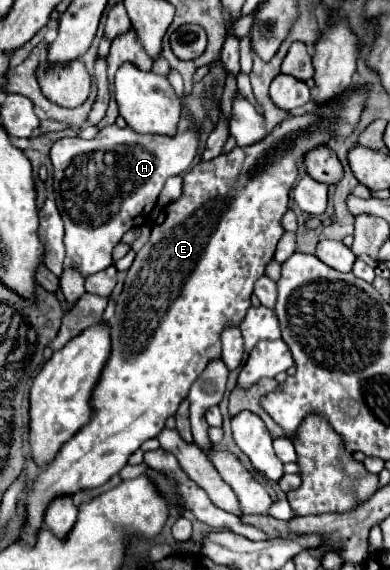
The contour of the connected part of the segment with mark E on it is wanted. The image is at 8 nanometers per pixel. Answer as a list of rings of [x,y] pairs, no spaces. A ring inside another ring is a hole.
[[[364,90],[346,92],[332,102],[332,106],[314,106],[314,110],[284,120],[264,138],[264,142],[248,146],[248,150],[234,148],[230,154],[198,162],[184,174],[182,196],[158,214],[150,240],[136,254],[126,284],[118,296],[116,314],[110,322],[112,350],[90,398],[92,418],[36,476],[32,490],[26,496],[26,526],[22,528],[18,542],[26,542],[28,546],[36,544],[36,534],[44,524],[48,502],[60,496],[74,496],[80,490],[98,488],[118,474],[142,442],[156,438],[162,432],[166,420],[176,414],[180,402],[188,396],[192,382],[208,362],[220,358],[220,334],[228,326],[238,326],[246,316],[254,282],[274,258],[276,244],[284,234],[280,220],[288,210],[288,194],[298,178],[298,162],[302,162],[312,148],[326,146],[328,138],[352,134],[360,120],[364,100]]]

